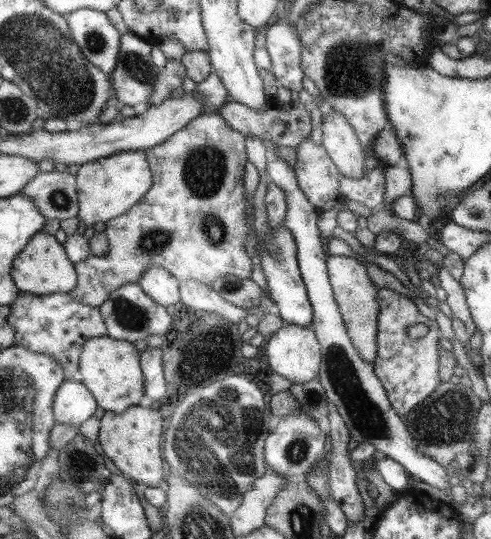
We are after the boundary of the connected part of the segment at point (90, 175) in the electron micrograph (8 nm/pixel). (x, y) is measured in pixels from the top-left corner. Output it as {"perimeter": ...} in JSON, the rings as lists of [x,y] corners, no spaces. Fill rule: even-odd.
{"perimeter":[[[145,149],[119,152],[80,168],[77,174],[81,201],[79,218],[87,227],[99,222],[107,224],[109,220],[124,215],[152,188],[152,169],[145,152]]]}

